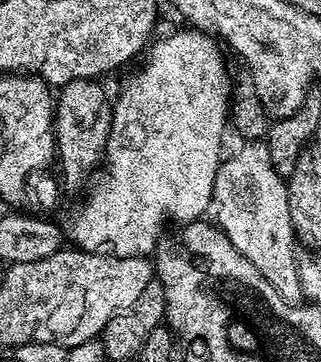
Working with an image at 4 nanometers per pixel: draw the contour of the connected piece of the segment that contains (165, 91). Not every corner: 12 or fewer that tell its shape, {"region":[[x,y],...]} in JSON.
{"region":[[203,30],[153,43],[115,97],[82,252],[148,256],[199,221],[230,97]]}

